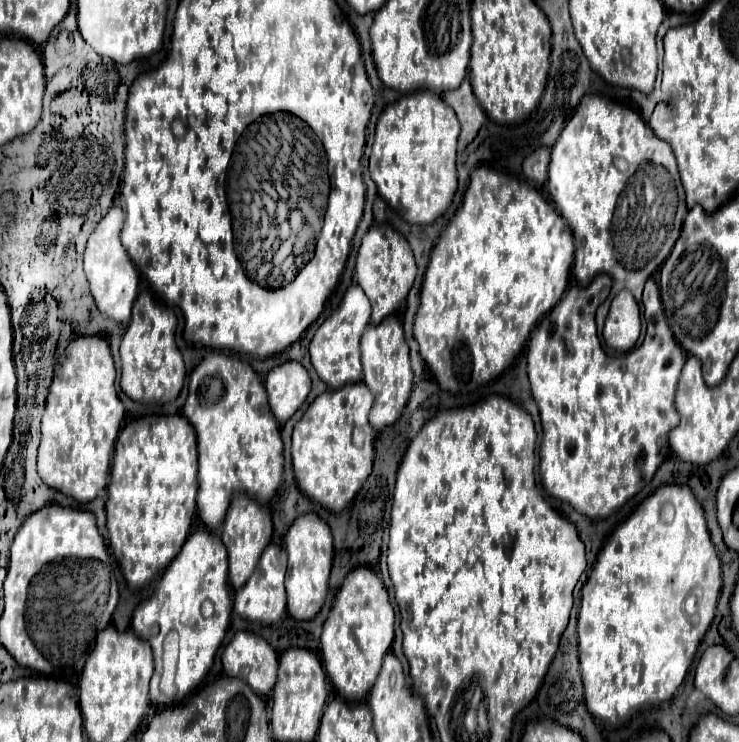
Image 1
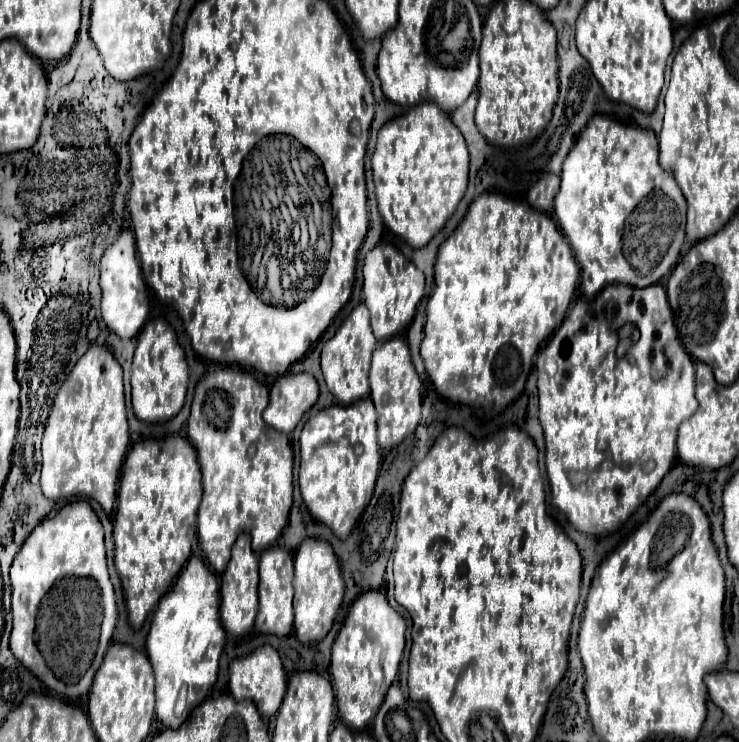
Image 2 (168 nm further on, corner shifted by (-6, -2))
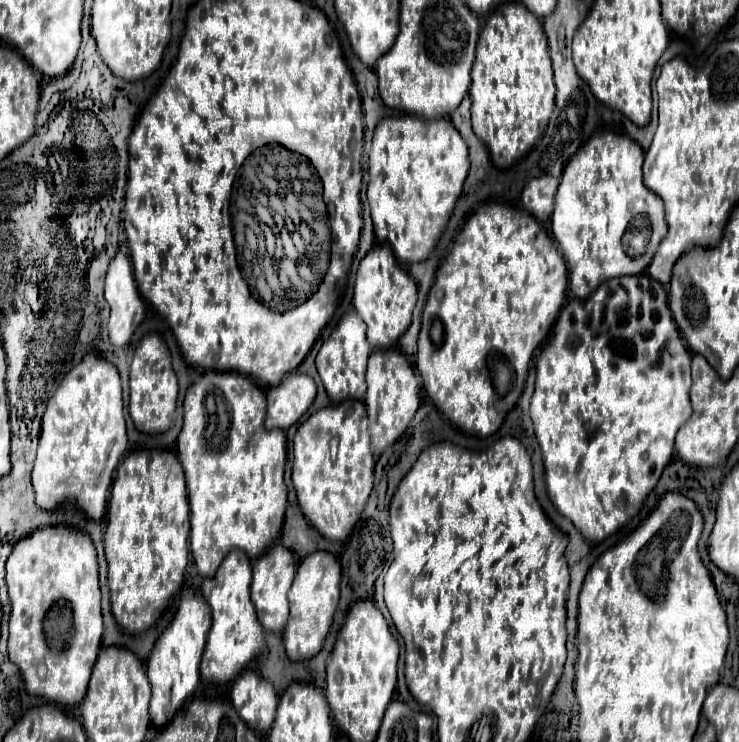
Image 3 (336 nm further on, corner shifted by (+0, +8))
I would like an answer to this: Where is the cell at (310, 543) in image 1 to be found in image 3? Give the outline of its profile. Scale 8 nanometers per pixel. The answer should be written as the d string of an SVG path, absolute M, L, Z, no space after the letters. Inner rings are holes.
M314 552L298 564L296 578L288 592L290 618L288 618L288 624L284 630L286 654L292 662L310 660L312 656L316 656L322 650L328 630L332 626L338 598L340 598L340 578L342 578L340 562L330 552Z

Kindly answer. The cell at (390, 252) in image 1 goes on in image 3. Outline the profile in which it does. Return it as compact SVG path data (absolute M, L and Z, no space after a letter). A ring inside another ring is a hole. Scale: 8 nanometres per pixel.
M376 244L368 256L360 262L354 284L354 310L366 324L366 340L374 350L392 348L412 322L412 310L416 306L416 284L410 274L398 266L390 246Z

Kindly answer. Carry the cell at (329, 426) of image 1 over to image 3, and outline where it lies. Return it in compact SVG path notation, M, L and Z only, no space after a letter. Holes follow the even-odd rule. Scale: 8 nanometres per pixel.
M360 400L322 408L300 424L294 438L292 482L304 516L324 538L344 542L352 534L372 490L374 466L366 406ZM332 440L338 440L336 452Z

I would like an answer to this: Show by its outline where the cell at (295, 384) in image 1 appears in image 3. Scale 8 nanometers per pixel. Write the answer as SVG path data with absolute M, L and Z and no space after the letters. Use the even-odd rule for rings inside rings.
M290 374L268 392L266 430L288 430L310 408L316 398L316 384L306 374Z

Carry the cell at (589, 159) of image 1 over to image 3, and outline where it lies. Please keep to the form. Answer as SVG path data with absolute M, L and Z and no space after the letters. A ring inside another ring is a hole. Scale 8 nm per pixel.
M598 132L578 150L578 154L568 162L562 172L550 228L552 238L556 240L556 244L560 244L560 250L568 264L570 290L582 300L588 298L602 282L614 276L634 276L646 272L654 250L668 232L662 198L658 198L642 182L642 160L642 148L628 136L620 136L614 132Z

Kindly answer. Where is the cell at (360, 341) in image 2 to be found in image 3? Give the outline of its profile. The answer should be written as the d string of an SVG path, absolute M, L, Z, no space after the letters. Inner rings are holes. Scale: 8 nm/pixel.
M354 310L346 312L342 316L342 320L336 324L336 328L332 330L330 338L322 344L318 356L316 356L316 366L318 366L318 374L322 378L322 384L330 396L332 402L342 402L346 398L354 398L354 400L362 400L366 394L366 362L370 356L372 348L366 342L366 326L364 322L358 318L358 314Z

